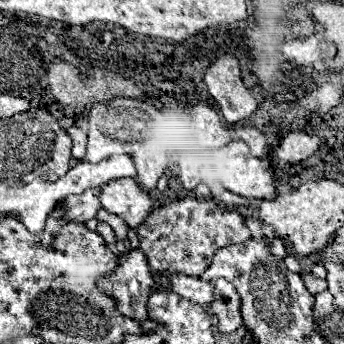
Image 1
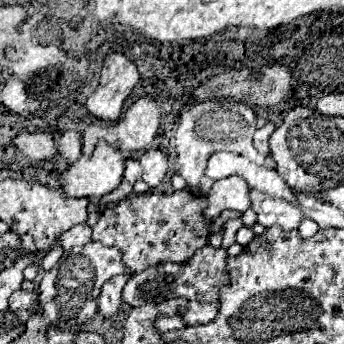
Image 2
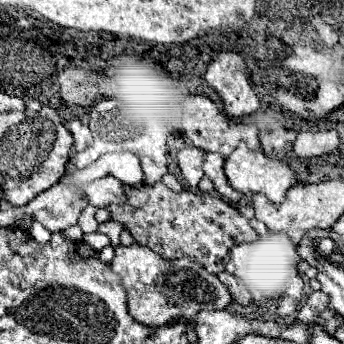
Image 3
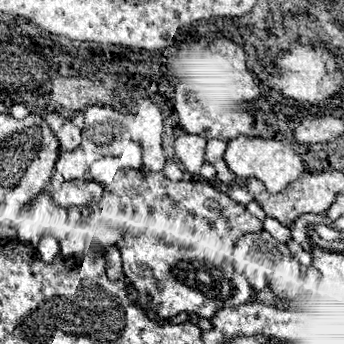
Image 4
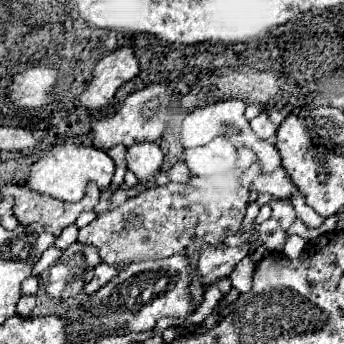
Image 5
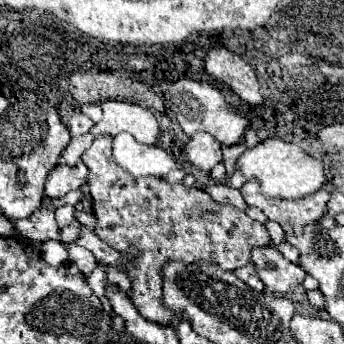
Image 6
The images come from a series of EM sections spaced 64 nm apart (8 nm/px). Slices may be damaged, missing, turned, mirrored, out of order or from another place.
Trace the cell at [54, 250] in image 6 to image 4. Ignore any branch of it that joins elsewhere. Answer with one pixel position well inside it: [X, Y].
[48, 248]

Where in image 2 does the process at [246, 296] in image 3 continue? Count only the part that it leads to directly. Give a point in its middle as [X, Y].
[110, 305]

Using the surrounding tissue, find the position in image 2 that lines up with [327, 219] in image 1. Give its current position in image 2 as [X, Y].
[16, 219]

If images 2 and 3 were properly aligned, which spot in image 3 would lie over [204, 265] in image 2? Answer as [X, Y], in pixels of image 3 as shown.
[139, 265]

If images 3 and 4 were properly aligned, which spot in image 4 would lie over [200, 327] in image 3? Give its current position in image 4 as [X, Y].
[211, 320]

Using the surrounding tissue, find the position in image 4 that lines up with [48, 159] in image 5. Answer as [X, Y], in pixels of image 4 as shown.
[292, 148]

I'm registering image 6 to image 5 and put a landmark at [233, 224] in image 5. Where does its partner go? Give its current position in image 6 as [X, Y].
[110, 224]

